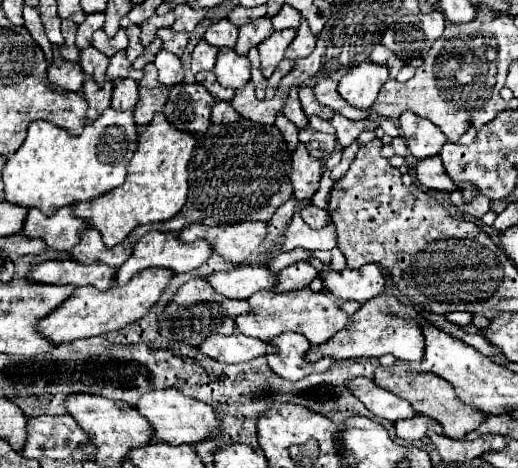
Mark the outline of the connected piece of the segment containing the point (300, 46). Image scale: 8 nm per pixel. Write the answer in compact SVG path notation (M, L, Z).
M301 19L301 25L297 29L297 37L293 39L293 43L287 47L285 57L289 59L299 59L299 57L307 57L311 55L313 47L315 47L315 35L311 33L311 29L307 27L307 19Z

